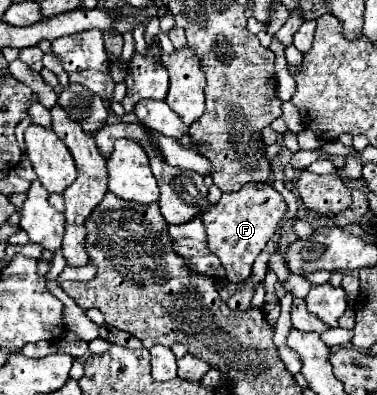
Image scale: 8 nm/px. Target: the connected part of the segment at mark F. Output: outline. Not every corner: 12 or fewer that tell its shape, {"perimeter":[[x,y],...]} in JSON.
{"perimeter":[[250,184],[202,216],[208,248],[240,284],[278,222],[284,198]]}

